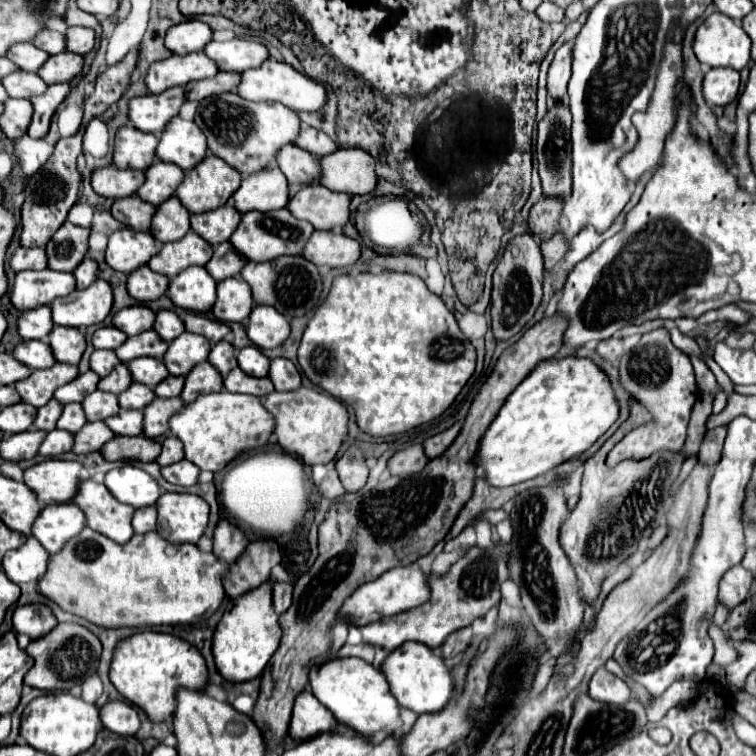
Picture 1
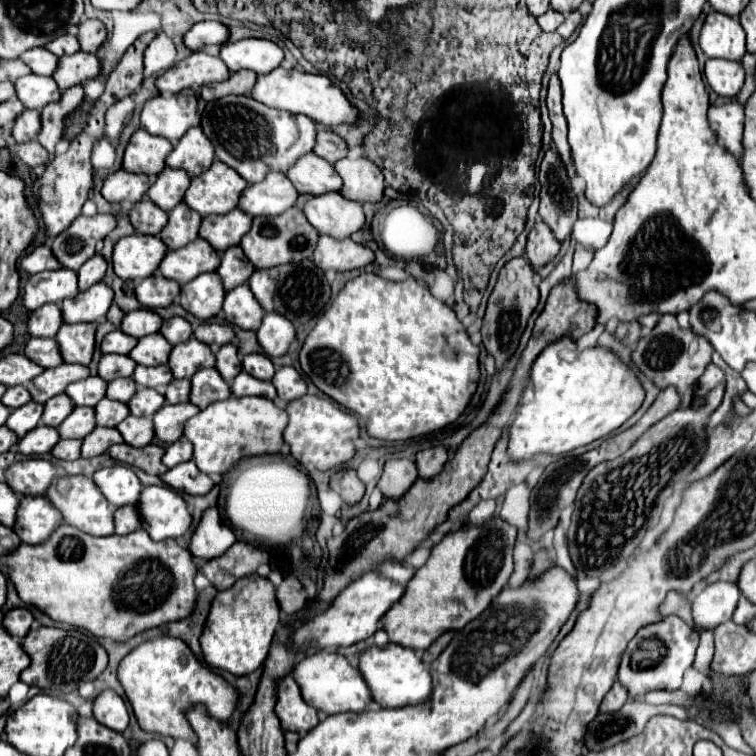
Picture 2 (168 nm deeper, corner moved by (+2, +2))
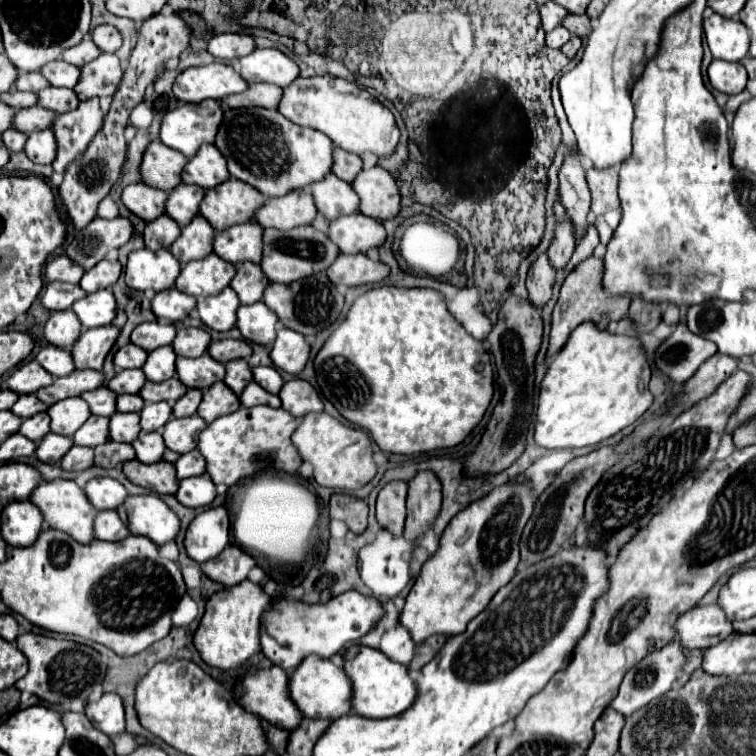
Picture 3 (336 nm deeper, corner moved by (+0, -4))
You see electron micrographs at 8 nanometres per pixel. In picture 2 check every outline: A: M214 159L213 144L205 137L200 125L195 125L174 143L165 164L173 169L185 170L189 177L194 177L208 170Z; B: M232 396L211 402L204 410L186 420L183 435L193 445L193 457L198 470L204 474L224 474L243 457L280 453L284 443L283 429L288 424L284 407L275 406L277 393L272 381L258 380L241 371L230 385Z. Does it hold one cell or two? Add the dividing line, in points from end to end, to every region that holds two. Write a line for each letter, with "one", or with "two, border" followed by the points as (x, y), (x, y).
A: one
B: two, border (232, 395), (261, 395), (274, 401)

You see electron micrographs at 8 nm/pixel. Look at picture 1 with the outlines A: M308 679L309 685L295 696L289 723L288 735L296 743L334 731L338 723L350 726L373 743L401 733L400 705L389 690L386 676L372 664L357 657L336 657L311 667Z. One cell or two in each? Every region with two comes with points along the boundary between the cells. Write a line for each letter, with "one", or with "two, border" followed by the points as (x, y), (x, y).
A: two, border (309, 684), (312, 693), (330, 711), (337, 723)

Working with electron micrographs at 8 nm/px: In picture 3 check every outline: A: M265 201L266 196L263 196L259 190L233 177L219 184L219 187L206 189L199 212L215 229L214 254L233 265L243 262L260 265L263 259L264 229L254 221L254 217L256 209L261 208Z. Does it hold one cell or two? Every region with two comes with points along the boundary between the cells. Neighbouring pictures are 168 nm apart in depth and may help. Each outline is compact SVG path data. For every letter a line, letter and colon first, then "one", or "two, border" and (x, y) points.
A: two, border (253, 221), (236, 223), (216, 233)

